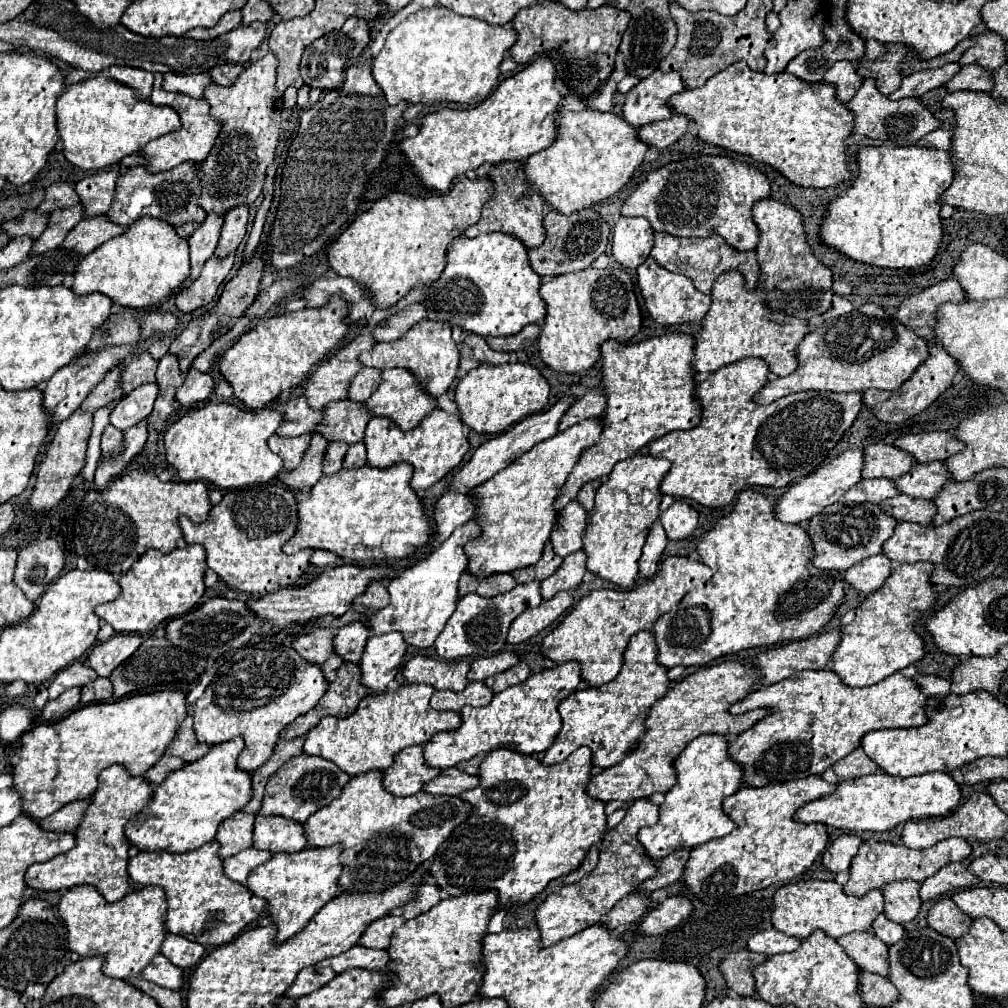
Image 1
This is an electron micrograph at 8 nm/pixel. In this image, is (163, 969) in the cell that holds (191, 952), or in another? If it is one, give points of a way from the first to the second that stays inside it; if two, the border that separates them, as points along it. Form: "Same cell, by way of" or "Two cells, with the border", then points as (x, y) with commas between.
Two cells, with the border (161, 954), (165, 955), (174, 965), (177, 965), (178, 967), (185, 969), (187, 972)

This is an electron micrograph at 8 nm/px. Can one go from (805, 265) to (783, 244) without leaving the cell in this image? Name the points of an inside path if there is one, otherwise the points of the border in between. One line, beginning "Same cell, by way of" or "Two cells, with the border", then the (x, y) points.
Same cell, by way of (792, 259)

